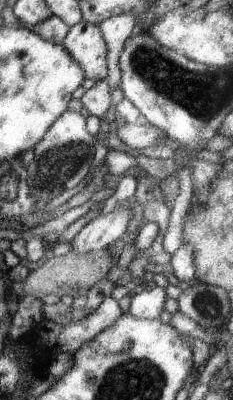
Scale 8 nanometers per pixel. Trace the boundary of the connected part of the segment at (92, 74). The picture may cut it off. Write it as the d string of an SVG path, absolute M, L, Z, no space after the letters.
M82 19L70 28L61 44L68 55L82 68L86 79L92 79L96 84L107 78L108 44L98 25Z

